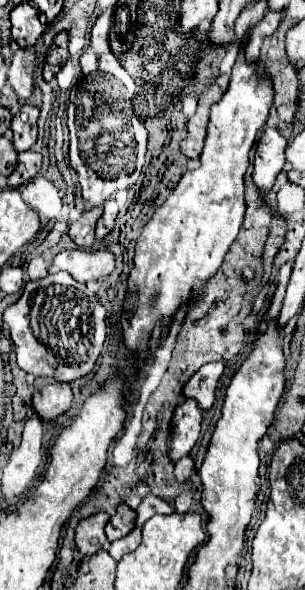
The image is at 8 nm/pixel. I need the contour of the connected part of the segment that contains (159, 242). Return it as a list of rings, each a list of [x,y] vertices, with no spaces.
[[[243,49],[239,51],[239,57],[233,65],[231,81],[221,97],[211,107],[211,119],[207,125],[207,137],[205,137],[205,147],[201,151],[201,165],[185,173],[179,185],[173,189],[173,193],[167,197],[167,201],[155,211],[151,221],[143,227],[141,237],[137,239],[135,245],[135,267],[129,275],[129,287],[123,303],[123,315],[121,315],[121,327],[123,327],[123,337],[125,345],[133,351],[139,353],[139,359],[149,357],[149,335],[159,319],[165,315],[173,317],[187,301],[203,293],[203,283],[219,269],[225,253],[229,251],[233,239],[239,233],[239,227],[243,223],[243,213],[245,213],[245,199],[243,199],[243,175],[249,167],[249,151],[257,139],[257,133],[263,129],[263,125],[269,119],[269,109],[273,101],[273,89],[271,89],[271,77],[267,73],[257,69],[257,61],[249,63],[245,59]]]

